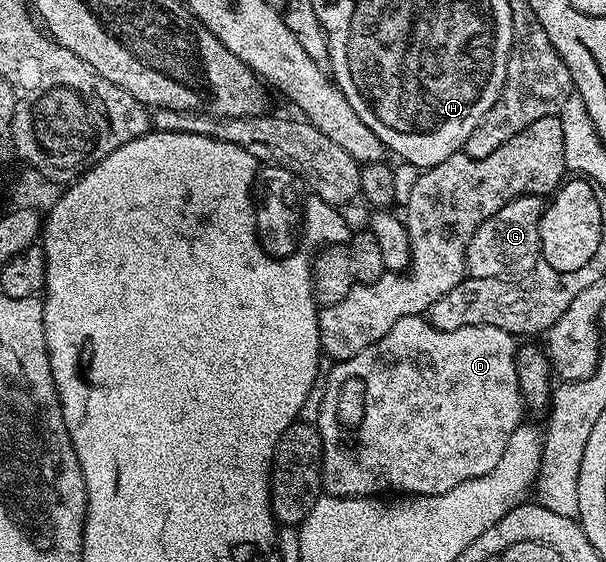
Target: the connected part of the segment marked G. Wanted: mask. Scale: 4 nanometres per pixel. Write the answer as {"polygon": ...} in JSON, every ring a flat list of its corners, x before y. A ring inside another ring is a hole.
{"polygon":[[527,194,506,203,474,232,466,248,464,265,473,278,503,278,516,280,531,275,541,261,540,221,544,215,545,199,538,194]]}

